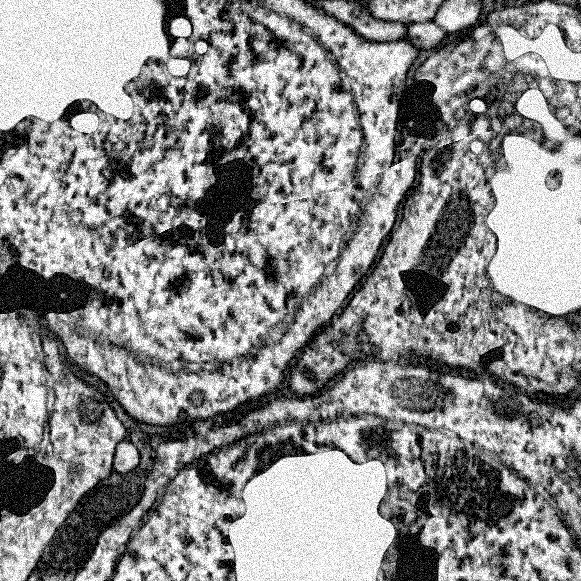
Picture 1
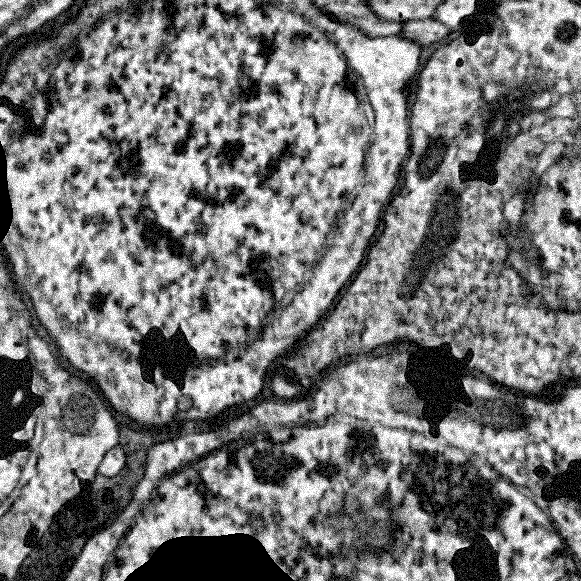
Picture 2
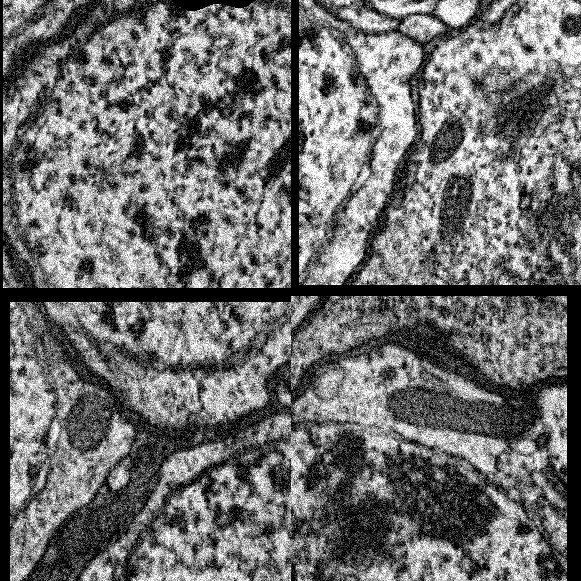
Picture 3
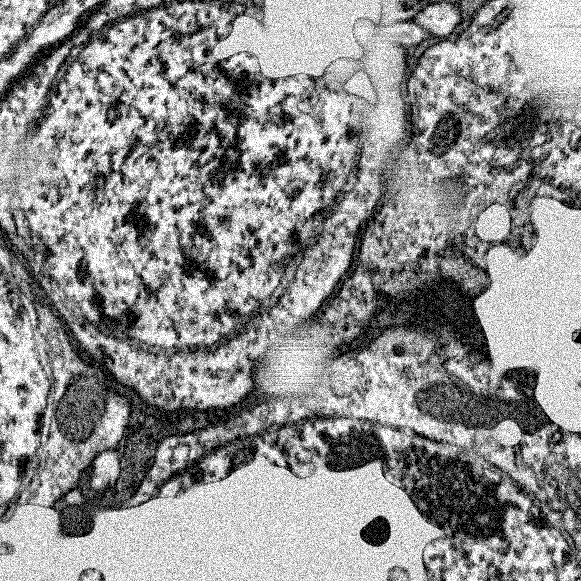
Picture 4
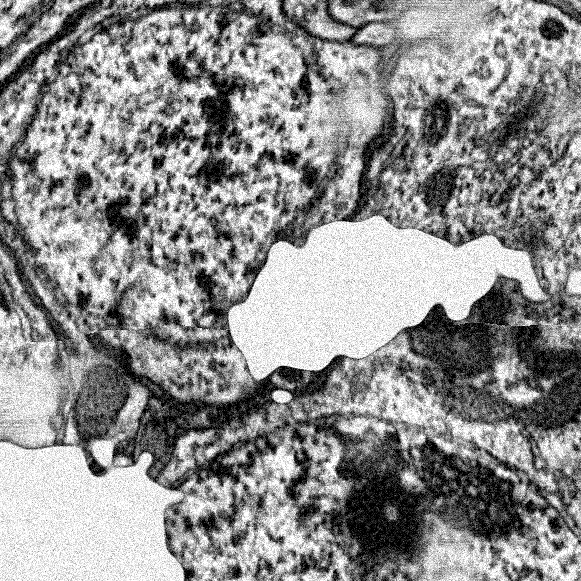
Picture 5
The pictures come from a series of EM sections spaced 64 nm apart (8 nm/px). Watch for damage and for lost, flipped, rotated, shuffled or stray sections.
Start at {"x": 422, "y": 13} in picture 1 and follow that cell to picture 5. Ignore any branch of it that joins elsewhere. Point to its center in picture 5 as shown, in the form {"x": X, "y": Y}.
{"x": 354, "y": 0}

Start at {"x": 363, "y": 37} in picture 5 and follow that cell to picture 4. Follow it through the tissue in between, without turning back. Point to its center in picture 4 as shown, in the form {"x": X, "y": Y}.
{"x": 406, "y": 34}

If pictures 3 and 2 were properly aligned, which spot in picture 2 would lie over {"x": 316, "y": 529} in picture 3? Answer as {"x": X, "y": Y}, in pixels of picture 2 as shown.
{"x": 330, "y": 524}

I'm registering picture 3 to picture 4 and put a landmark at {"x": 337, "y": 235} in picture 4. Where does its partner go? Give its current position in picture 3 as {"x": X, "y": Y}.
{"x": 345, "y": 229}

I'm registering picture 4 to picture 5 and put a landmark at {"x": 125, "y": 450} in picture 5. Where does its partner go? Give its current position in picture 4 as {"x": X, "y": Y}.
{"x": 110, "y": 451}

